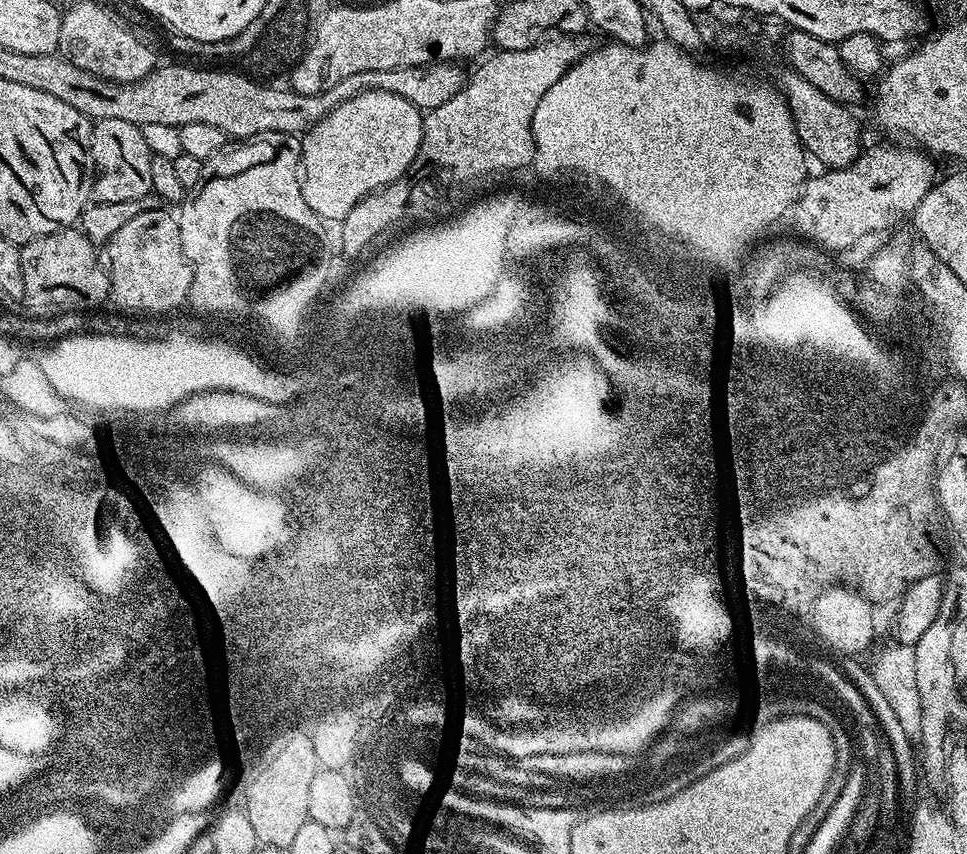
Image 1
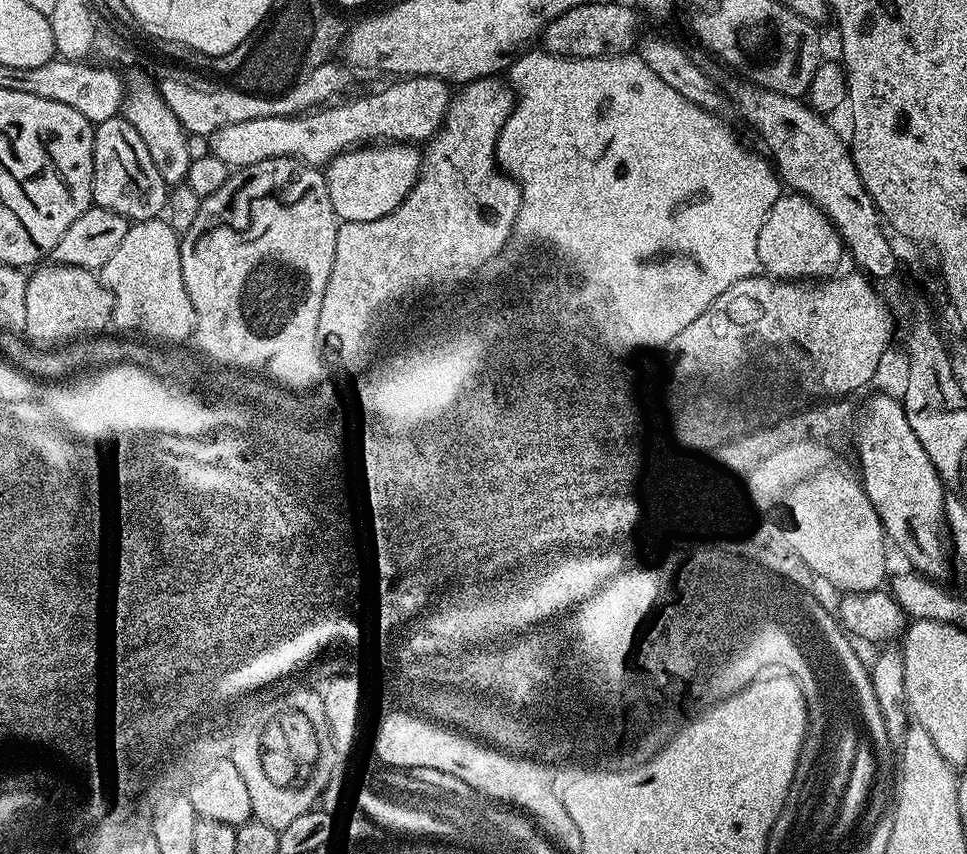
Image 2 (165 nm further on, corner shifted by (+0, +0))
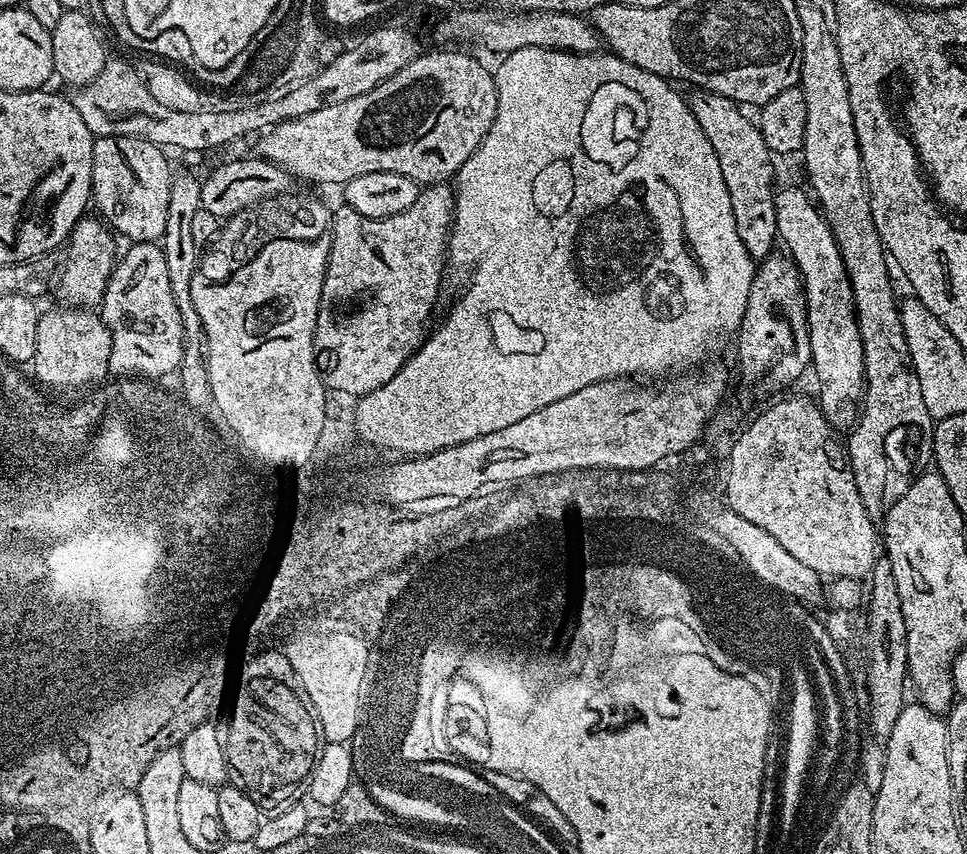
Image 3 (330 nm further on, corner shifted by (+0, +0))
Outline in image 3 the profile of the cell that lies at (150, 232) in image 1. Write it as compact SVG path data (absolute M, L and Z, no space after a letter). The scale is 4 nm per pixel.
M135 242L127 245L128 249L123 249L122 255L117 259L116 267L113 268L108 285L104 291L104 298L98 308L98 315L103 320L104 325L112 332L112 349L110 350L110 362L108 363L109 373L116 378L143 377L158 378L156 376L168 376L177 371L180 367L180 359L184 357L184 327L182 326L182 314L178 310L178 302L174 302L174 290L170 290L170 278L166 274L166 258L163 247L159 243L137 244Z

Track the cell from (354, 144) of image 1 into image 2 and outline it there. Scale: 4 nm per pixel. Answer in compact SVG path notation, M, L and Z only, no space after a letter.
M380 142L375 146L357 146L329 160L324 181L330 190L330 206L334 206L337 221L374 222L393 212L410 194L420 173L421 159L422 152L419 147L395 142Z

